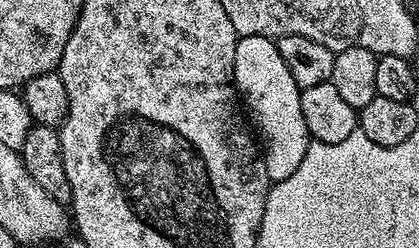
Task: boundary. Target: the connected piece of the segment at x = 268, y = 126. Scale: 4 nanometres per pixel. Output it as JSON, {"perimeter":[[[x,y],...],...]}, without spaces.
{"perimeter":[[[267,36],[239,37],[234,50],[232,78],[236,91],[242,97],[246,108],[246,103],[248,103],[247,111],[250,113],[254,128],[254,123],[256,123],[255,131],[262,145],[262,155],[269,181],[290,178],[290,174],[298,170],[302,158],[306,158],[310,137],[306,118],[302,118],[302,102],[300,101],[302,90],[294,82],[294,74],[290,74],[290,66],[282,62],[282,54],[278,54],[275,39]]]}

